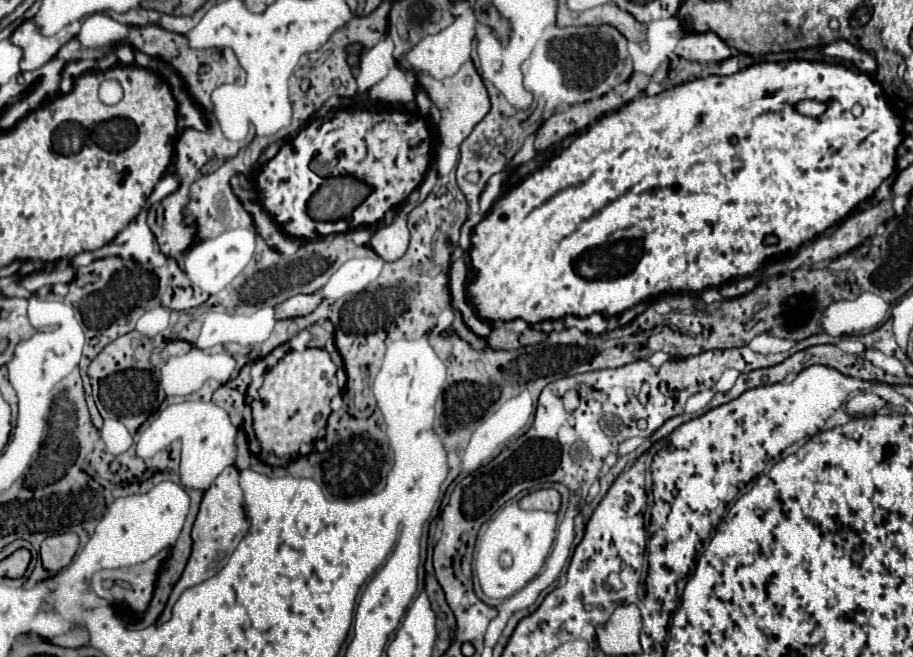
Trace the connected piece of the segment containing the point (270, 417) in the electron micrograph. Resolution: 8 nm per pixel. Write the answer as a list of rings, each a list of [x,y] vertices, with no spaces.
[[[306,348],[304,352],[288,352],[258,390],[258,400],[252,406],[254,434],[262,452],[274,452],[276,456],[292,456],[300,444],[314,442],[318,432],[326,426],[330,416],[330,398],[340,392],[336,384],[336,364],[330,354],[320,348]]]

